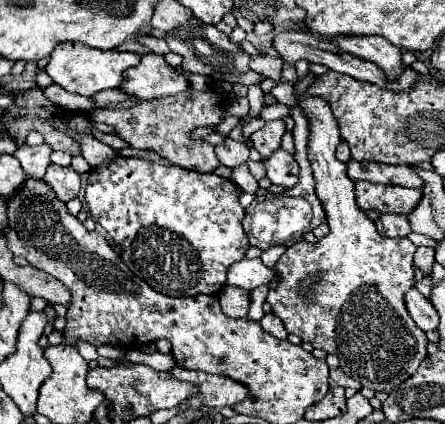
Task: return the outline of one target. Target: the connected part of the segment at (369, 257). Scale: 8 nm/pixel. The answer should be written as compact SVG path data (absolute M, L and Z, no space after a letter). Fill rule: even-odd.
M305 96L303 100L299 100L299 106L309 122L307 158L313 168L313 178L317 186L315 192L323 202L331 232L315 244L301 240L283 252L283 256L275 266L279 282L277 288L269 290L267 302L271 304L273 314L277 314L283 320L289 334L299 336L303 342L311 342L313 348L321 348L327 354L335 354L341 362L343 372L359 380L365 388L371 388L375 392L391 392L403 380L413 376L421 360L427 356L427 336L423 330L415 326L415 322L411 320L405 308L405 294L415 284L415 274L413 274L415 244L409 238L381 236L375 224L357 208L353 194L355 184L353 180L347 178L345 164L335 158L335 146L339 144L341 138L335 118L331 116L331 106L325 100L319 100L317 96ZM307 276L315 276L317 282L311 284L311 292L307 292L307 296L299 296L299 284L307 280ZM371 288L375 288L375 292L381 298L371 298Z

